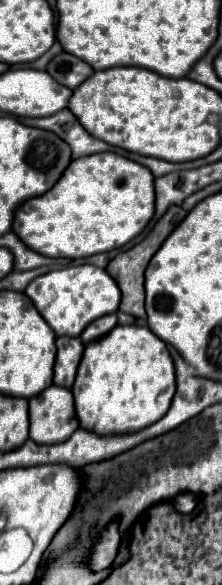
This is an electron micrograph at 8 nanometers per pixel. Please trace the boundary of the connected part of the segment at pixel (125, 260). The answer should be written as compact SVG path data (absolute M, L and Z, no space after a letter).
M170 206L166 210L166 214L154 224L154 228L148 232L148 236L138 242L134 248L130 250L124 250L120 252L114 260L110 260L110 264L106 266L106 272L116 280L120 292L122 292L122 302L120 302L120 310L126 312L126 314L132 314L134 318L146 318L146 312L144 312L144 270L150 262L150 258L156 254L156 250L162 246L162 242L168 238L168 234L184 220L186 216L186 210L182 206Z

